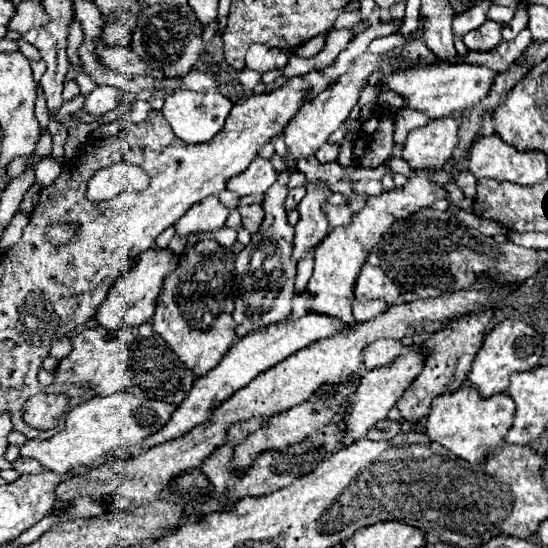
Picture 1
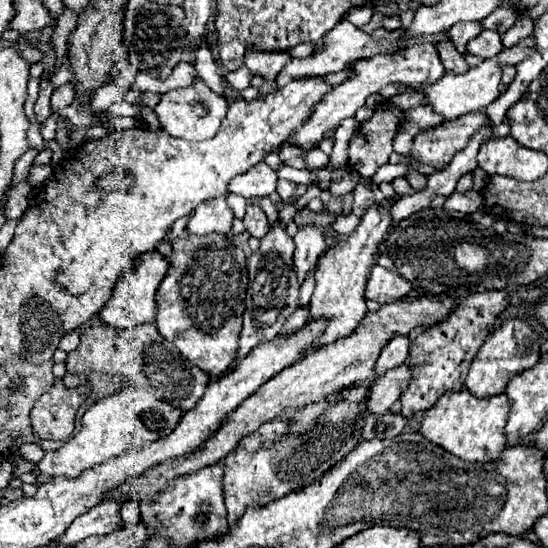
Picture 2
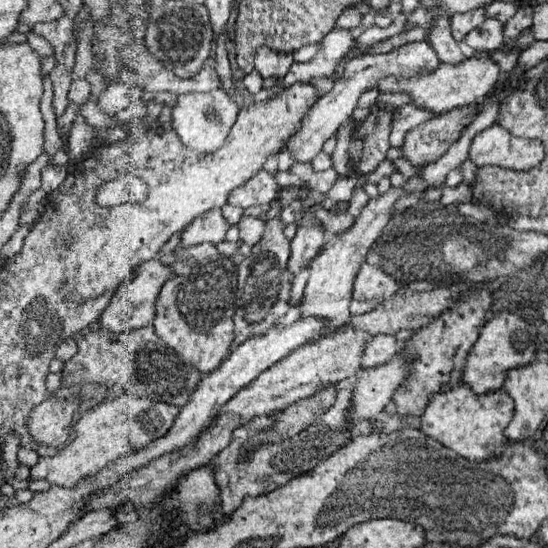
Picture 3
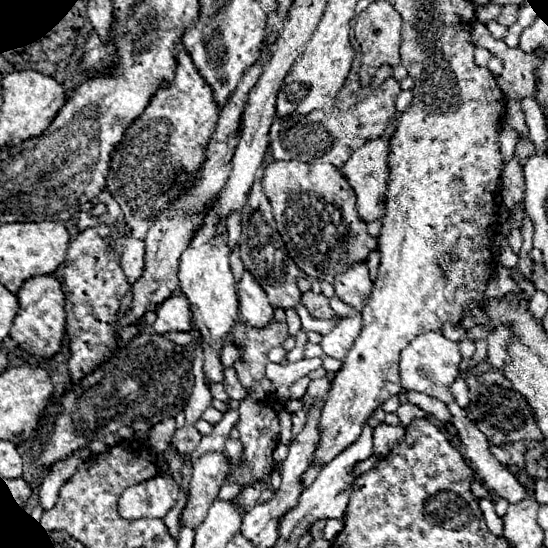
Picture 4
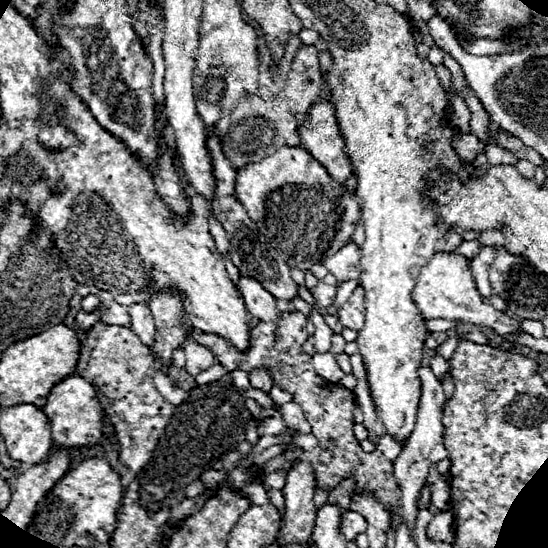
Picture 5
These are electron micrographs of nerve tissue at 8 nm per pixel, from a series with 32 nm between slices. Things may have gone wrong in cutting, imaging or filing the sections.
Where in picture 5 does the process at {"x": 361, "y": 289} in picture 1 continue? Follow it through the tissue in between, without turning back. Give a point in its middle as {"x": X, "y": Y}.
{"x": 198, "y": 357}

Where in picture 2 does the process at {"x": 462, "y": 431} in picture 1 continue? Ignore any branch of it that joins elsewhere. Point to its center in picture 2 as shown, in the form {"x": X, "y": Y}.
{"x": 475, "y": 429}

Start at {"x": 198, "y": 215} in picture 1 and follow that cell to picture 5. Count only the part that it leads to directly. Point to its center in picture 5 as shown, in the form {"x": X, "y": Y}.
{"x": 342, "y": 264}

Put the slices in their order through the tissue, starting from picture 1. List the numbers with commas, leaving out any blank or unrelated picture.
1, 3, 2, 4, 5

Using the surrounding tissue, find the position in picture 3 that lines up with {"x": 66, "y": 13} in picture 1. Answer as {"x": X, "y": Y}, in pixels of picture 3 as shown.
{"x": 75, "y": 6}

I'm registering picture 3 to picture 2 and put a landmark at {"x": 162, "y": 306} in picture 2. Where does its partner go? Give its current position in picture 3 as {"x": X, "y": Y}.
{"x": 159, "y": 309}

